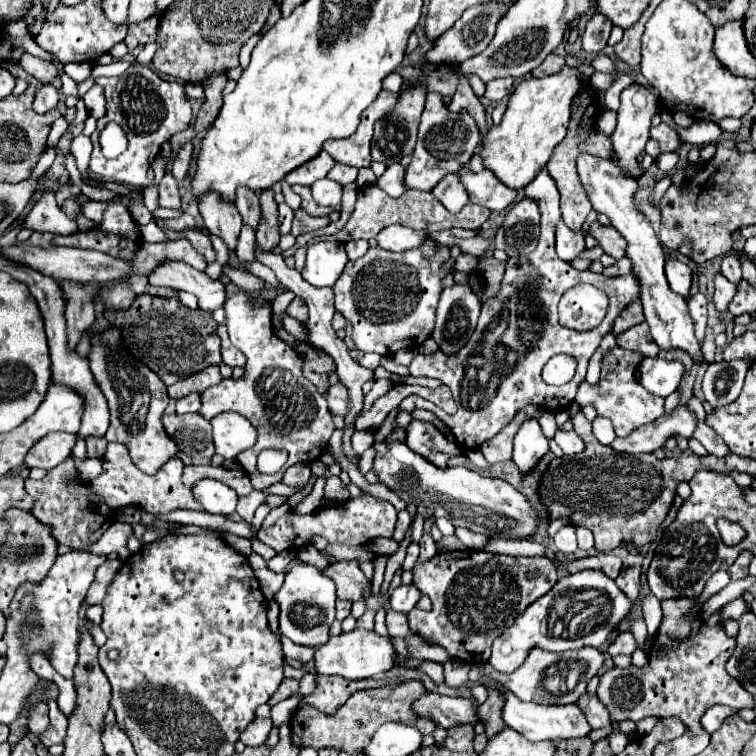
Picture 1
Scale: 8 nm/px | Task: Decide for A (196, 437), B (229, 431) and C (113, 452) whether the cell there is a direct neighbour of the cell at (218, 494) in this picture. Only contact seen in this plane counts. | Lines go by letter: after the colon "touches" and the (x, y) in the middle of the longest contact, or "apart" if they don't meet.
A: apart
B: apart
C: touches (196, 498)

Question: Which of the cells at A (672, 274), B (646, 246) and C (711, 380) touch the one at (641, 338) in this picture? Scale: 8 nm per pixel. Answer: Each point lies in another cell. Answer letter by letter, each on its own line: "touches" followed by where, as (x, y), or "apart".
A: apart
B: touches (651, 335)
C: apart

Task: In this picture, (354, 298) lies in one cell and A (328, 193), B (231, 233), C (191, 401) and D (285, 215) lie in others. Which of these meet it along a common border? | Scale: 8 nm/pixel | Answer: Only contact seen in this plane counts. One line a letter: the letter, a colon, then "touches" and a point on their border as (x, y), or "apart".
A: apart
B: apart
C: apart
D: apart

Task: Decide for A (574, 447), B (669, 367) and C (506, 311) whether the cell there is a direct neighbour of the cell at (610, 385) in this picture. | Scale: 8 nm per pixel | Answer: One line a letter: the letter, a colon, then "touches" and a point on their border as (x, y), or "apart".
A: apart
B: touches (643, 385)
C: touches (576, 390)

